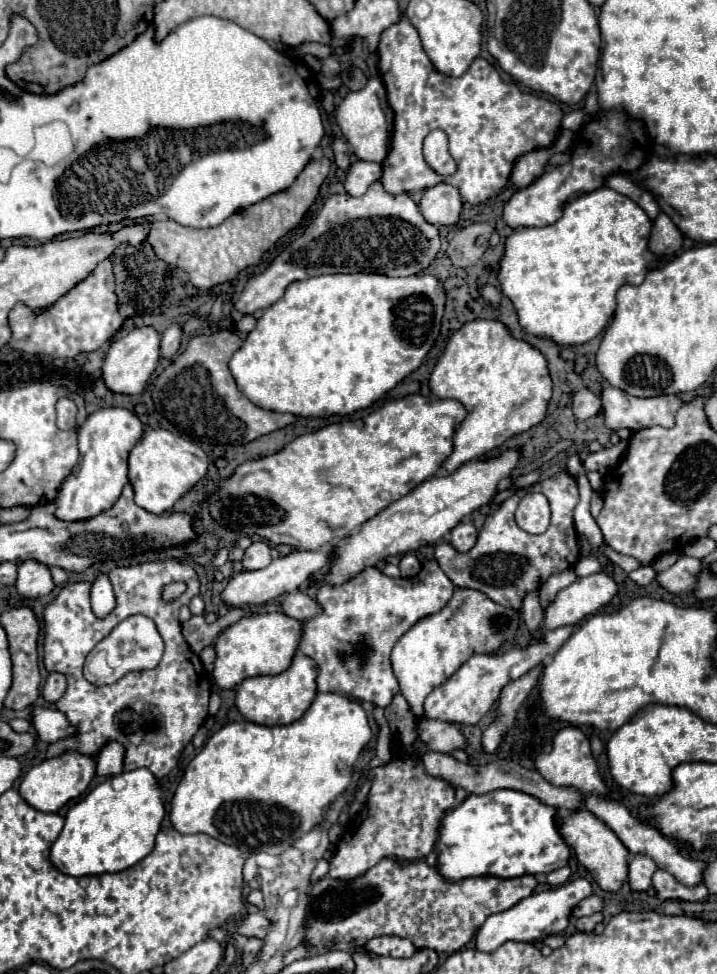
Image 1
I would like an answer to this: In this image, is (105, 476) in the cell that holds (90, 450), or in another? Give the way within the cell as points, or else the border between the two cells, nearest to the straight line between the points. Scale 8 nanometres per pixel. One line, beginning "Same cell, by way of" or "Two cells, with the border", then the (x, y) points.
Same cell, by way of (90, 468)

